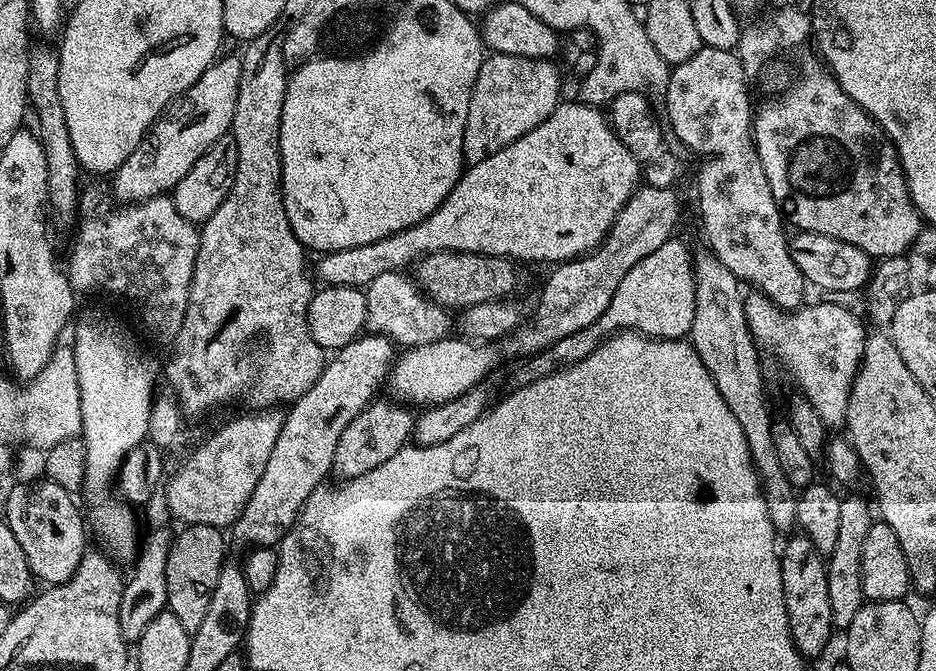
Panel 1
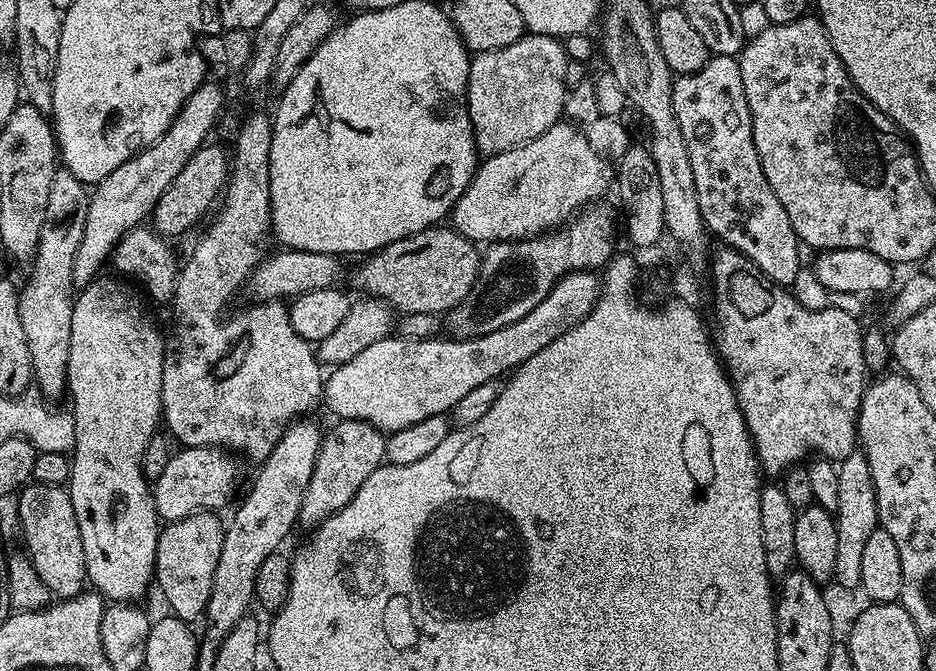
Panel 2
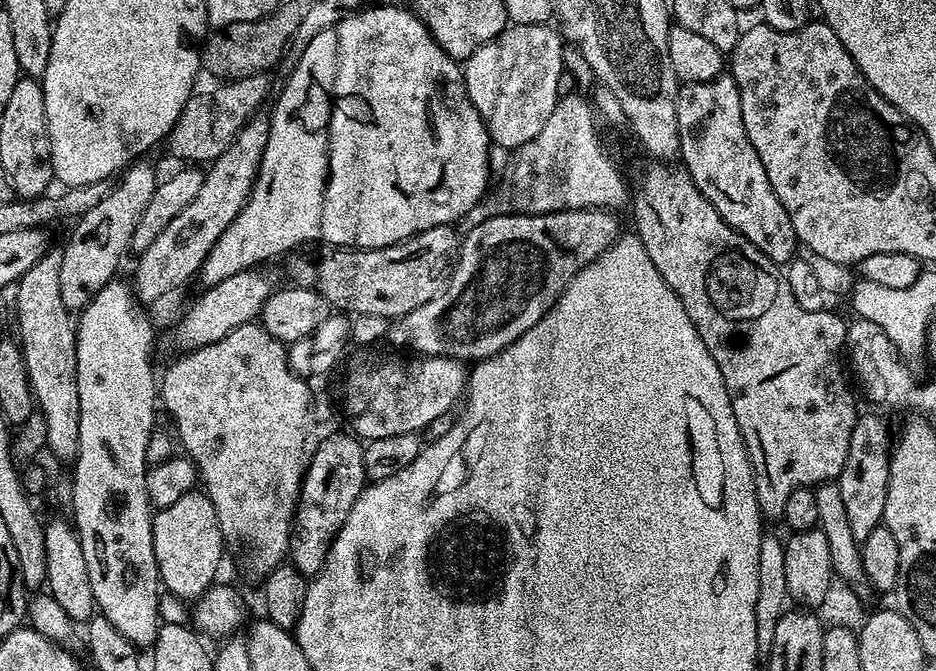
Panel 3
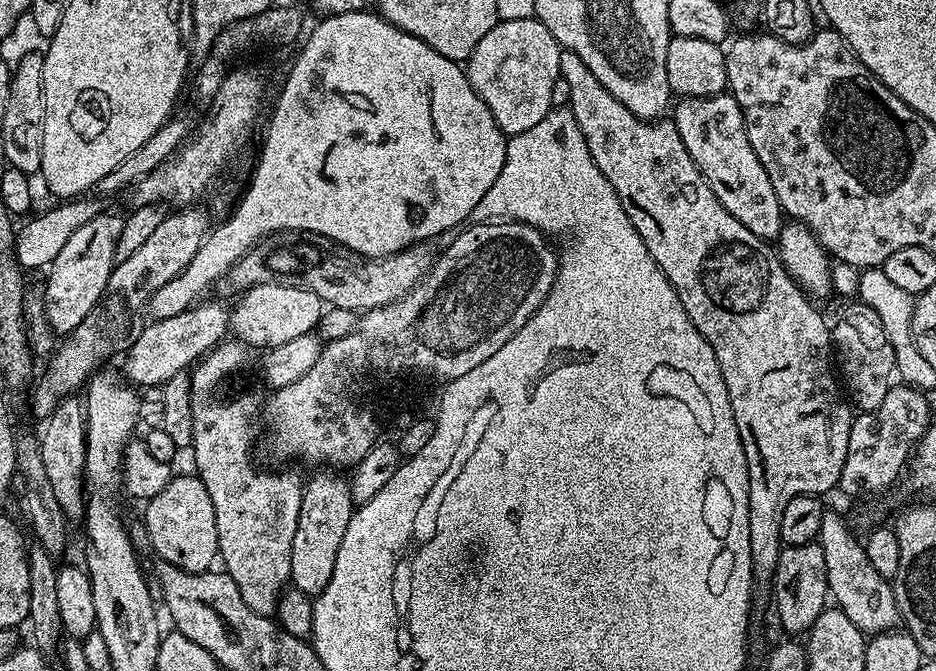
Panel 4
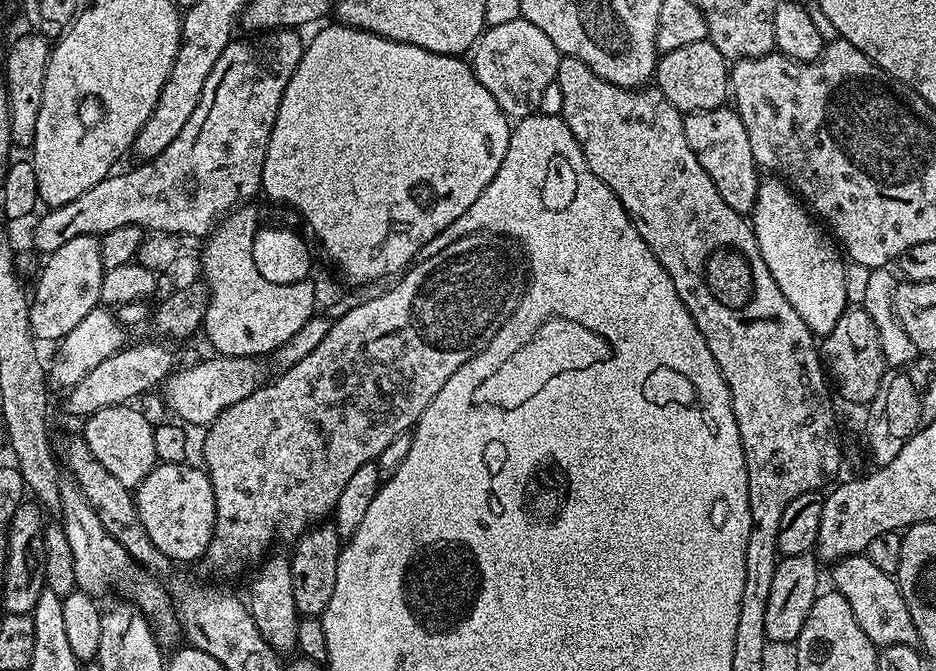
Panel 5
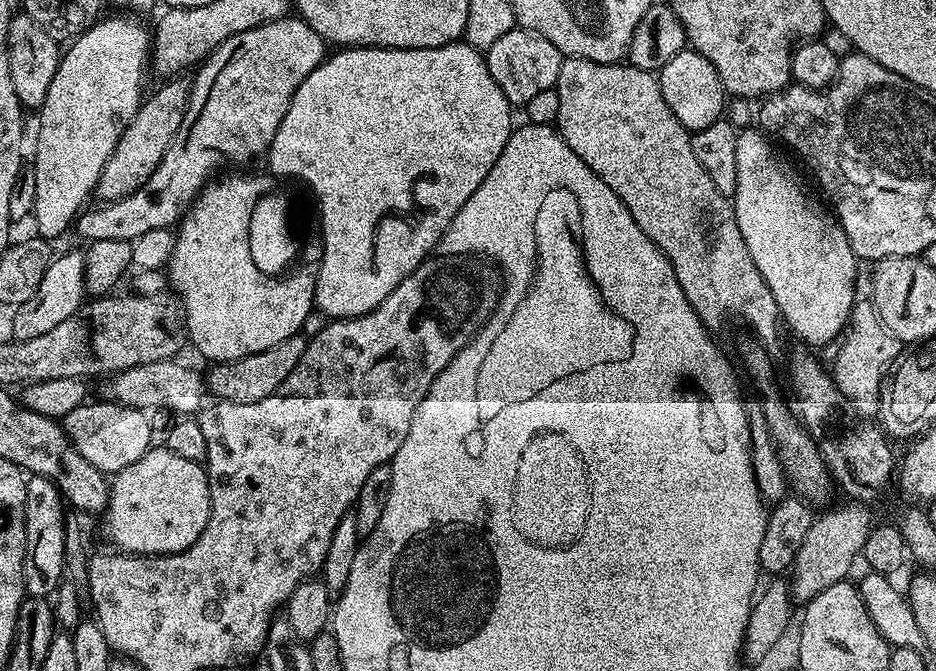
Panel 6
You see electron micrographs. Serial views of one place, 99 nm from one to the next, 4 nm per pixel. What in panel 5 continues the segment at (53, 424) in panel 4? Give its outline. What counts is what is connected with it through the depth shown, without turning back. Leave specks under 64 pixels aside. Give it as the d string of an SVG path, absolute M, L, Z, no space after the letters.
M61 479L60 497L62 498L62 510L59 519L62 521L74 558L76 588L101 594L100 592L106 591L107 588L116 587L120 591L117 593L133 601L161 633L164 631L166 635L172 636L178 632L178 617L174 611L173 601L170 599L169 589L163 588L156 581L159 579L146 574L145 569L137 564L131 554L108 533L106 526L98 522L98 514L94 514L90 502L86 502L86 494L82 494L75 479Z

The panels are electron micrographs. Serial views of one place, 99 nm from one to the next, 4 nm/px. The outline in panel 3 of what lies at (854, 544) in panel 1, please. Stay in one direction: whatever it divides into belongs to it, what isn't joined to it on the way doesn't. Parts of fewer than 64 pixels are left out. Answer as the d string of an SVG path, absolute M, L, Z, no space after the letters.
M861 415L850 434L850 450L846 454L846 462L842 466L838 483L841 488L846 516L850 520L850 530L856 541L863 542L870 530L881 527L886 510L886 490L888 489L888 458L890 455L890 436L888 440L888 424L880 416Z

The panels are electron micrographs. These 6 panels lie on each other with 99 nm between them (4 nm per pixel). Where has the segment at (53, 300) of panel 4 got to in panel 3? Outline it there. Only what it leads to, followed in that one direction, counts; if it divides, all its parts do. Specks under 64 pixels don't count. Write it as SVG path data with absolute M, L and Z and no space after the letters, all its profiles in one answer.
M136 162L123 169L110 194L106 194L98 206L75 221L76 229L62 245L62 302L69 310L83 310L92 301L93 294L102 290L102 286L106 286L117 275L116 267L124 251L127 253L131 249L134 226L138 226L138 218L142 218L158 183L155 170L148 164L140 163L144 162Z

